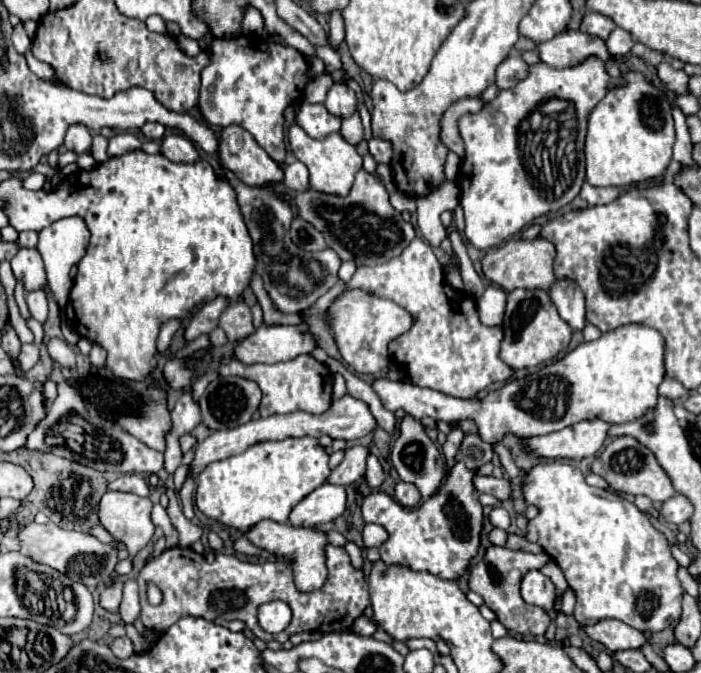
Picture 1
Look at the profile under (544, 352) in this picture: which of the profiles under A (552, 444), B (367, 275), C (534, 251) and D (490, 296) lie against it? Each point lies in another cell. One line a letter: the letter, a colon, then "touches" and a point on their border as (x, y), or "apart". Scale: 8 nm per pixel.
A: apart
B: touches (499, 350)
C: touches (528, 288)
D: touches (505, 308)

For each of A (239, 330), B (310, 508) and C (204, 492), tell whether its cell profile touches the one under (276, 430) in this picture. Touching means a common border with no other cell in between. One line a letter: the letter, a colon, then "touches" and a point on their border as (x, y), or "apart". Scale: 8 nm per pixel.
A: apart
B: apart
C: touches (253, 445)

